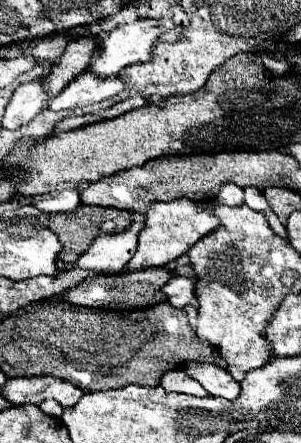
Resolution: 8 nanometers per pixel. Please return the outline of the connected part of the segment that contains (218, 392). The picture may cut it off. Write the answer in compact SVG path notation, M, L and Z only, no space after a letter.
M189 362L189 364L185 364L183 370L191 378L195 378L211 396L221 396L225 400L233 400L241 392L239 382L233 380L226 369L217 365L207 364L207 362Z

